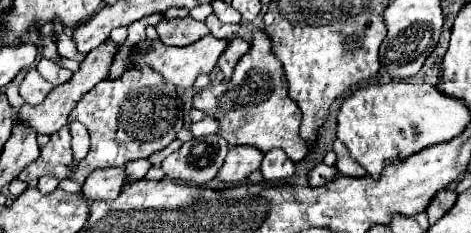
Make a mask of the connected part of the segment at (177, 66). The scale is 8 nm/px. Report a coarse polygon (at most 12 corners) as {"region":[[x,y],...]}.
{"region":[[212,35],[186,47],[144,41],[134,67],[150,65],[164,81],[192,87],[210,75],[230,39]]}

